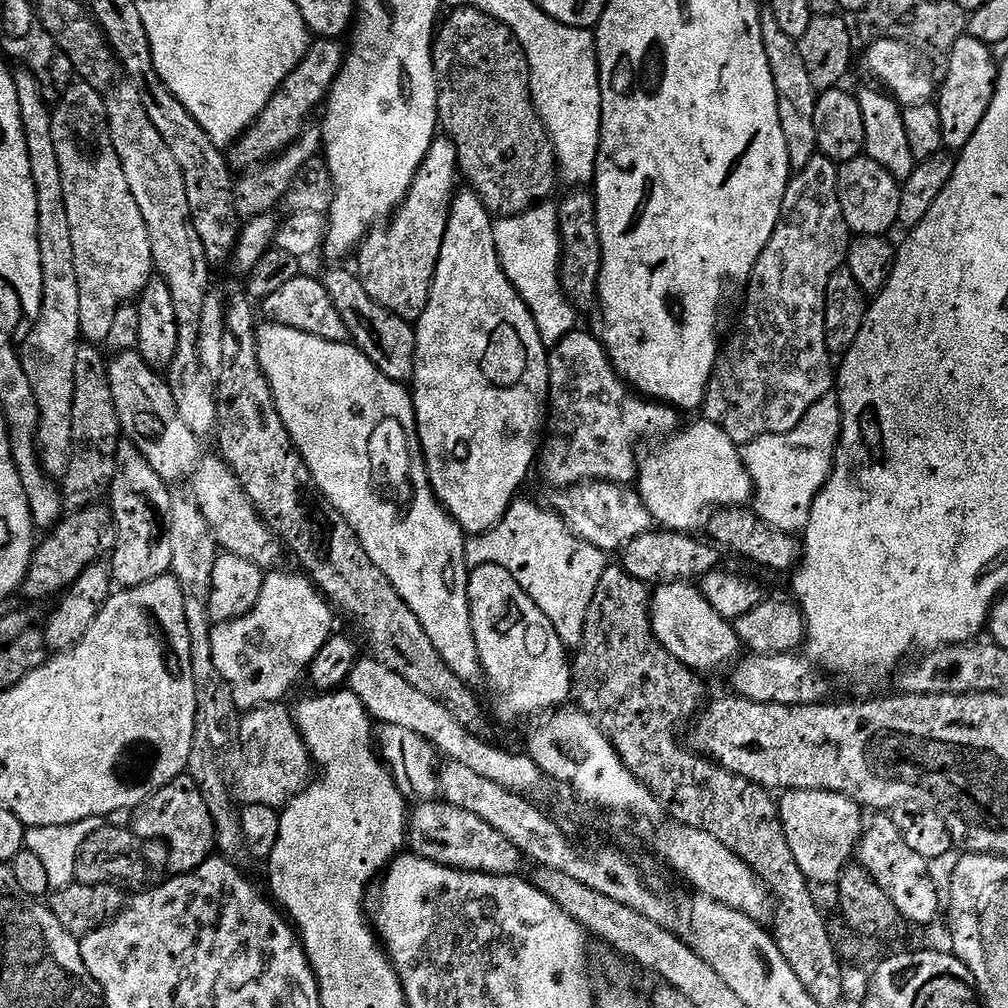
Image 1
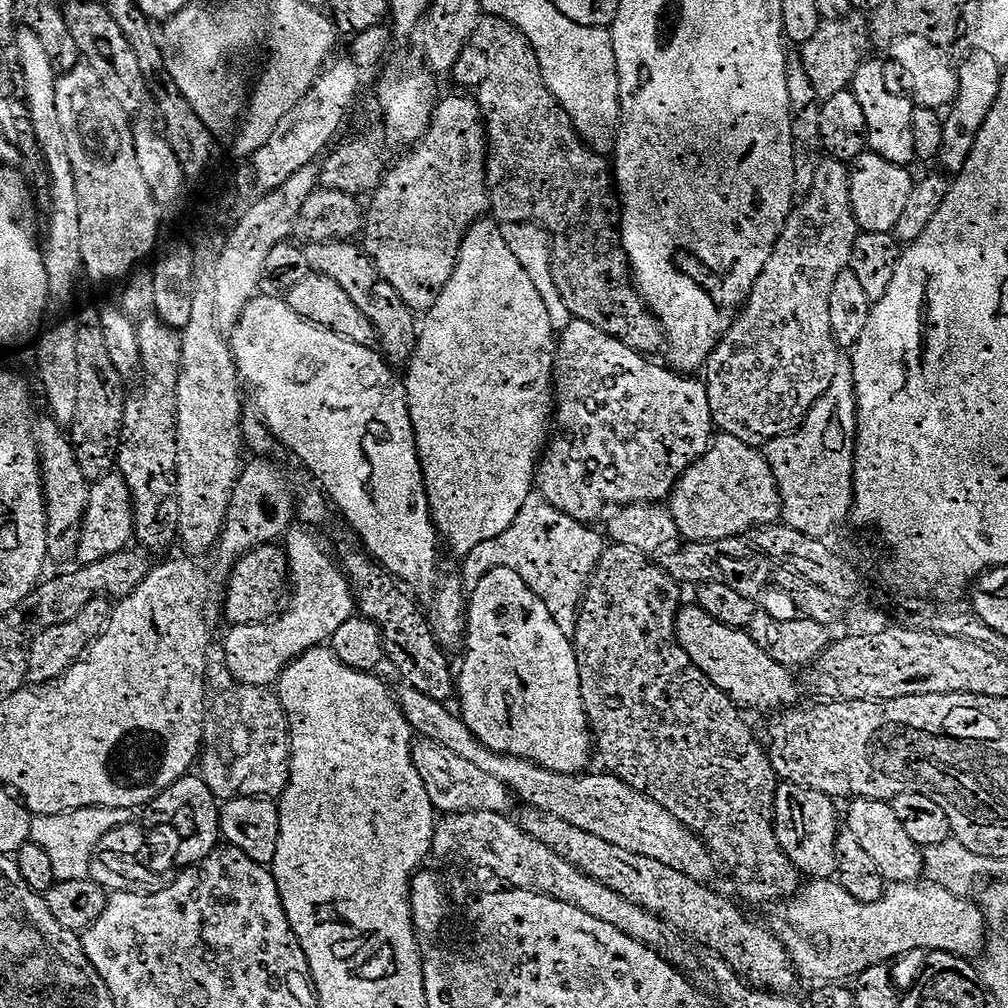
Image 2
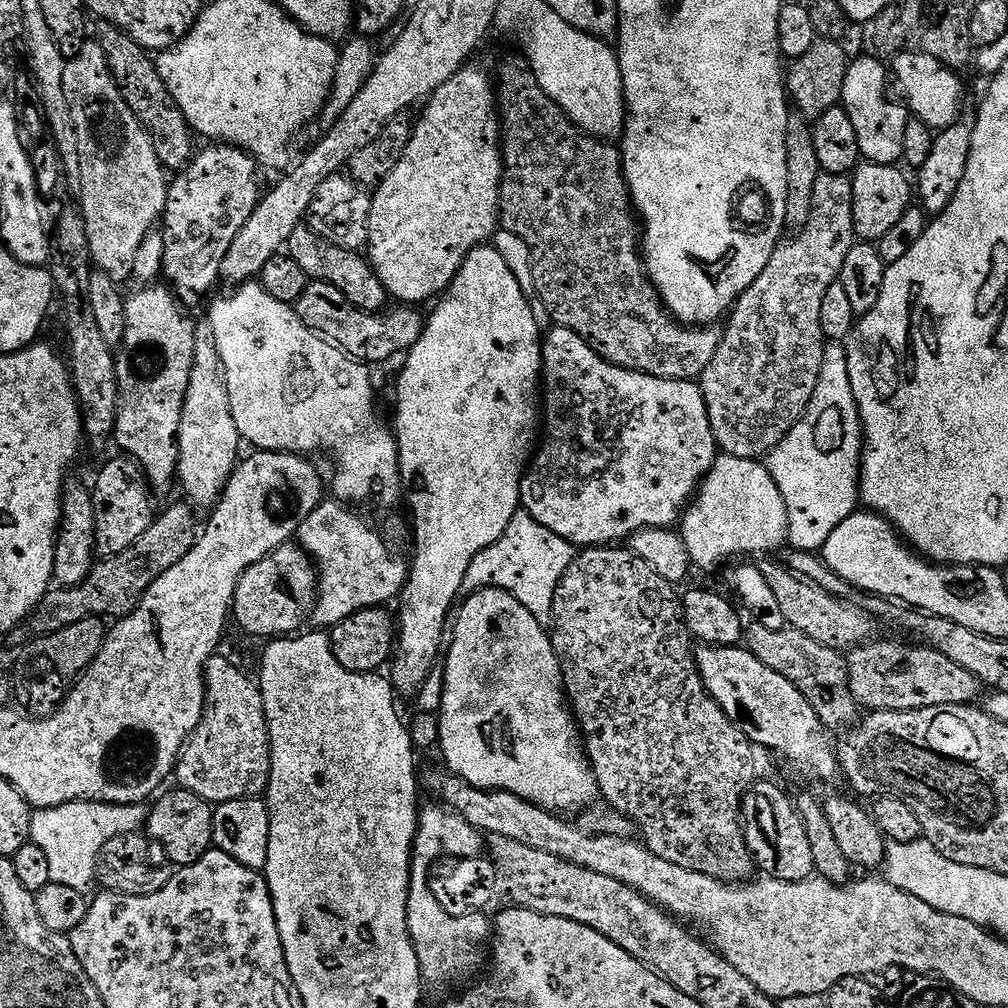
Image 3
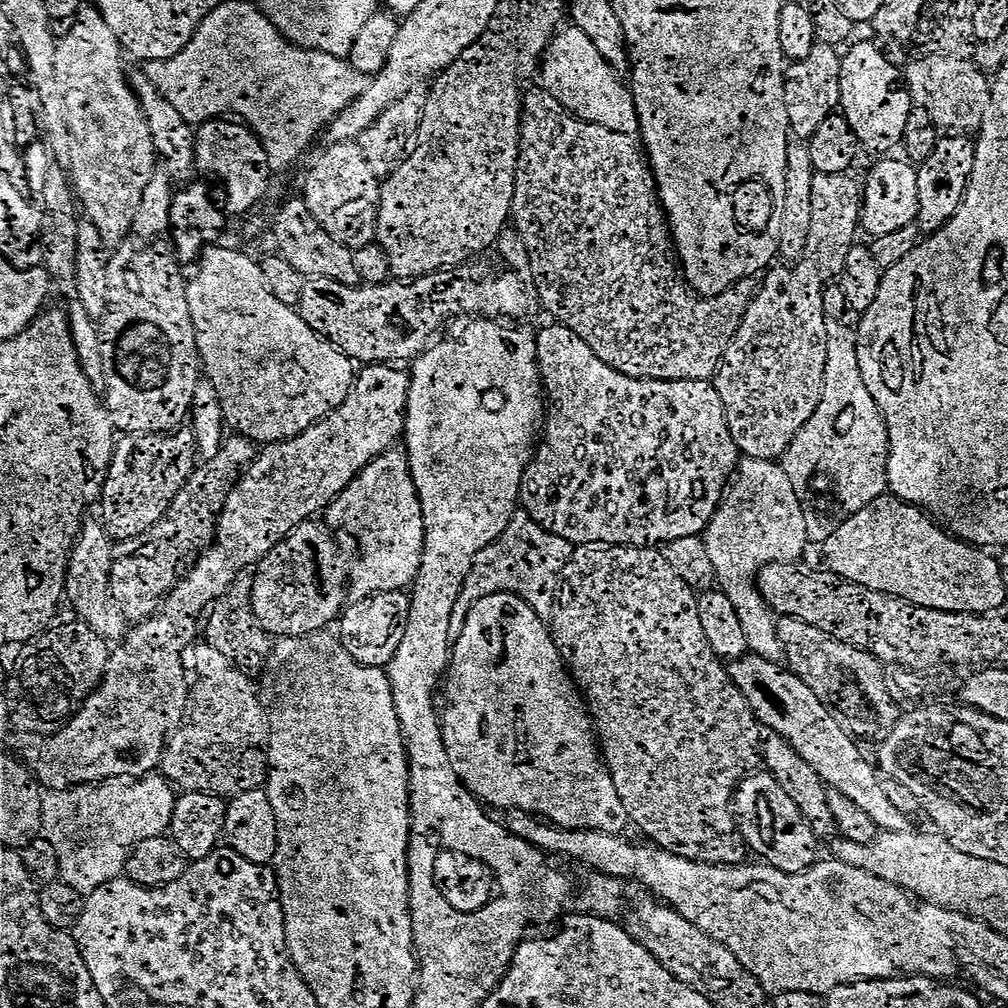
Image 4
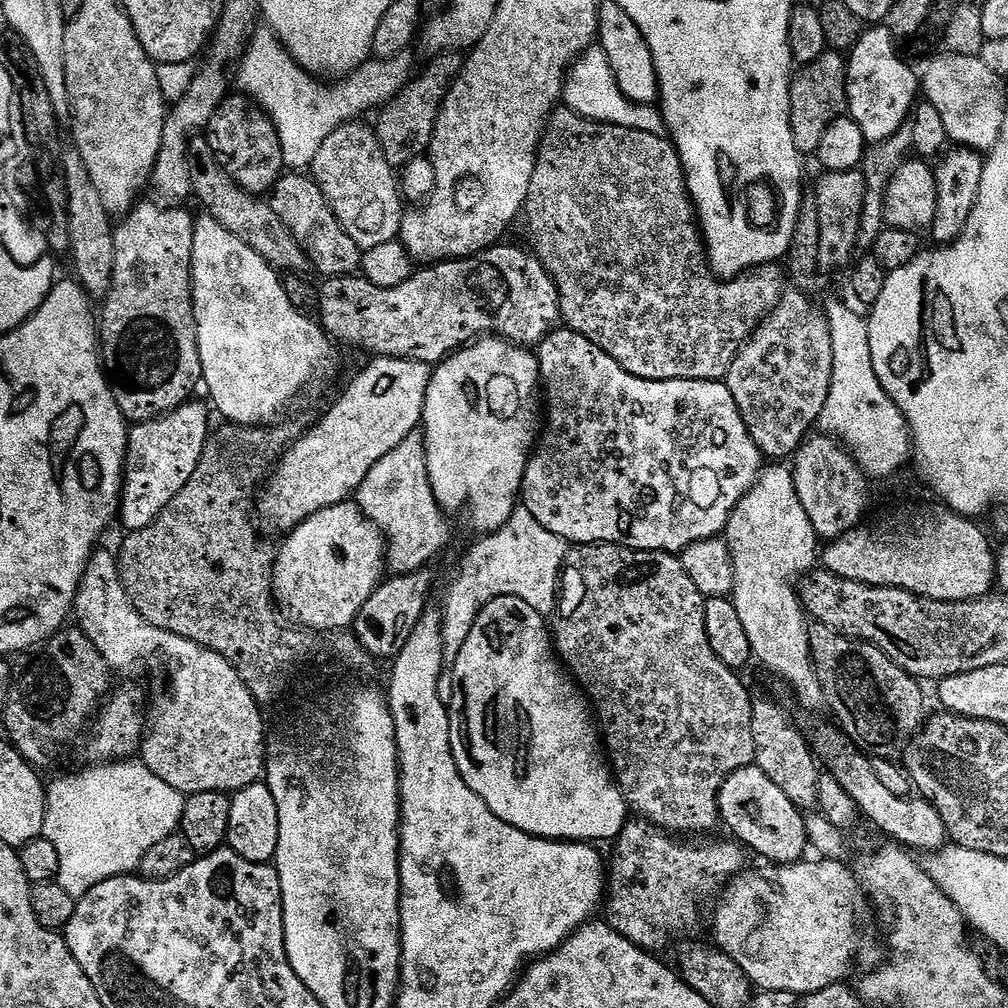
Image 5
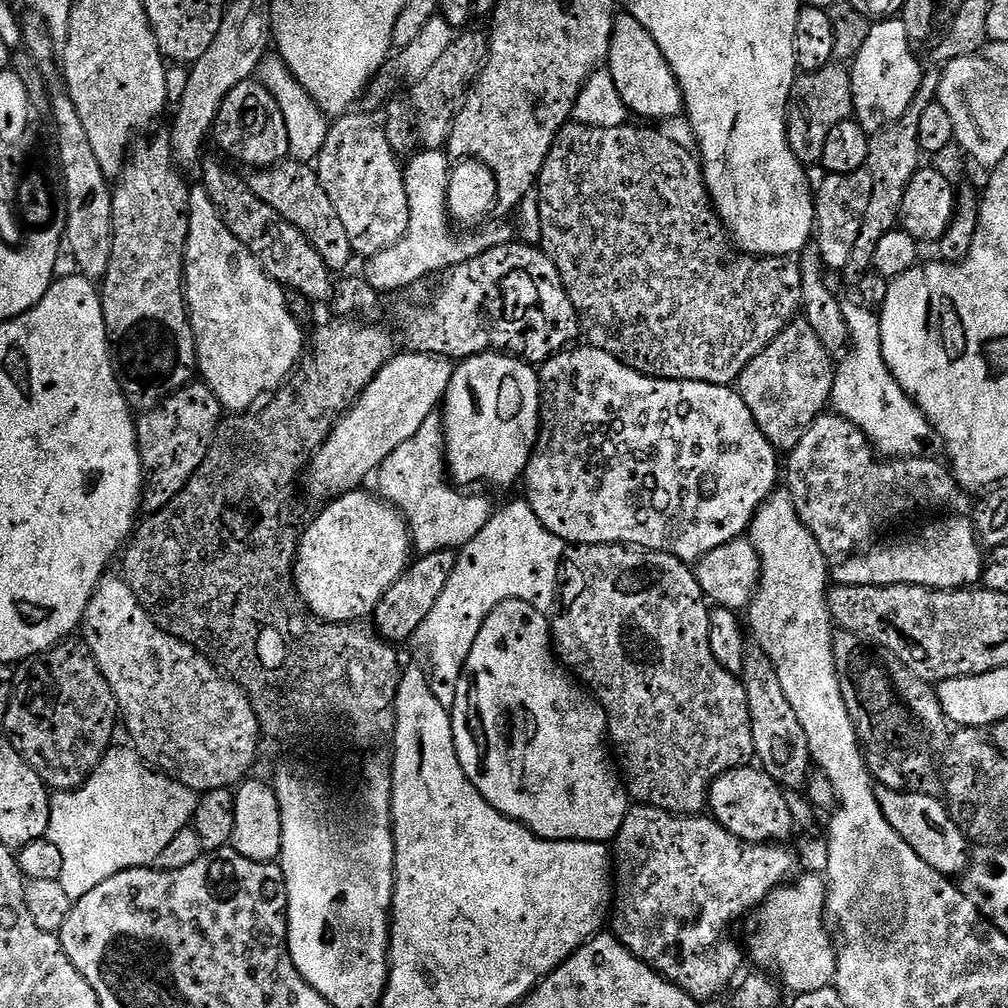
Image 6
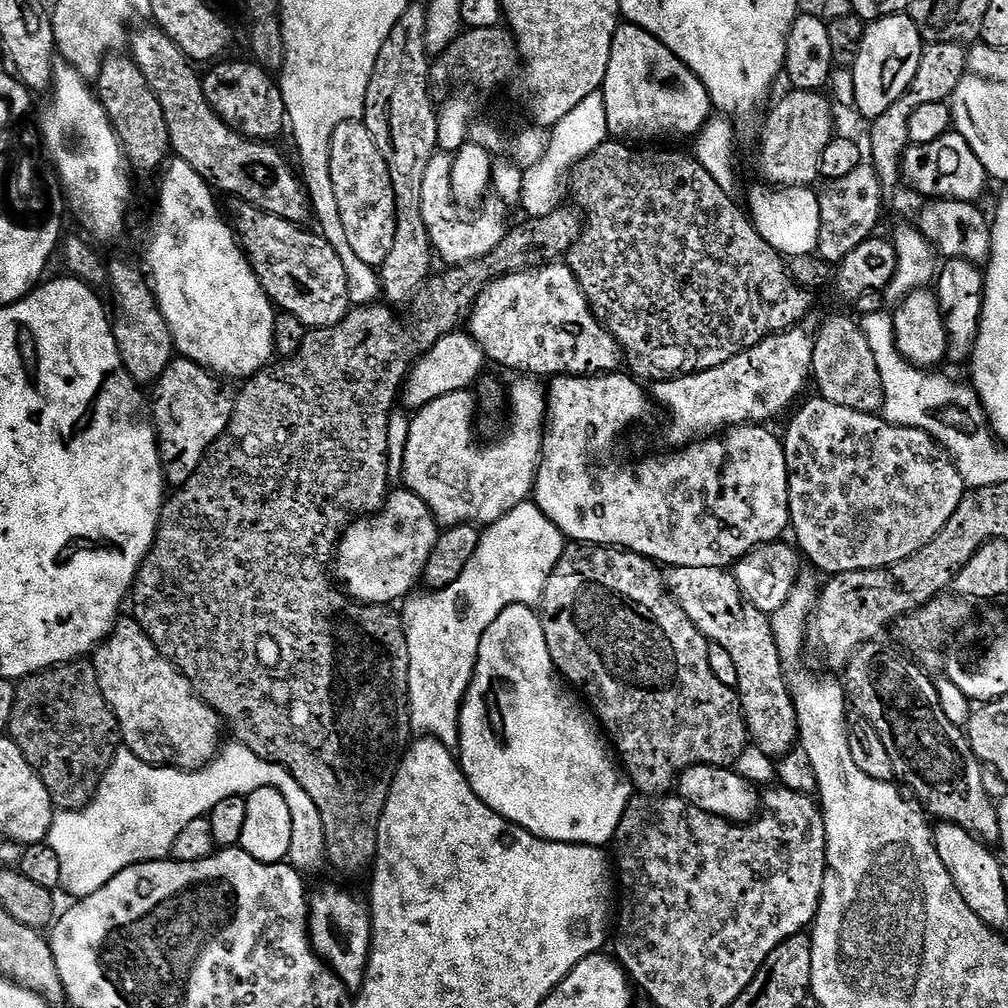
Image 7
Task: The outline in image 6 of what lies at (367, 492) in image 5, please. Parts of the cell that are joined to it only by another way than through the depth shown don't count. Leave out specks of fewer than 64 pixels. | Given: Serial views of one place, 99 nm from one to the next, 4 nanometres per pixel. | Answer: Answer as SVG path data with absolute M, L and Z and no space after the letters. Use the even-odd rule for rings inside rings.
M436 414L418 426L414 438L402 442L394 454L384 459L378 468L379 482L379 495L404 513L415 551L420 554L463 548L476 537L482 526L486 526L494 511L494 505L486 497L463 496L460 493L463 491L446 479L444 421Z

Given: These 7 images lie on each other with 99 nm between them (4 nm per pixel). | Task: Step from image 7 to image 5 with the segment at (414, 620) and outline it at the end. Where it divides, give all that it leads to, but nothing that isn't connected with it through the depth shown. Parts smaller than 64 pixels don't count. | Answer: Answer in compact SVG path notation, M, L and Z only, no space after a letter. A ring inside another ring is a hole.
M517 506L512 517L498 531L479 538L481 540L465 554L460 573L453 578L444 596L440 633L444 639L444 659L448 662L458 658L462 646L466 646L466 638L470 638L478 614L494 598L518 594L518 598L528 600L530 606L545 618L551 617L558 608L558 589L569 550L562 538L550 534L550 530L546 530L546 526L523 506Z

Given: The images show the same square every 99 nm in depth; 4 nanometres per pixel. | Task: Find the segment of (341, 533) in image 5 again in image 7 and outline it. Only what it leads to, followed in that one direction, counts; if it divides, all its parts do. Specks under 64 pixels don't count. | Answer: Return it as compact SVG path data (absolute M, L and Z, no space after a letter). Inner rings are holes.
M393 491L384 507L370 514L365 523L347 531L338 568L341 578L348 583L347 595L359 603L392 606L395 600L403 601L423 577L426 562L436 545L438 525L431 510L413 492L399 491Z

